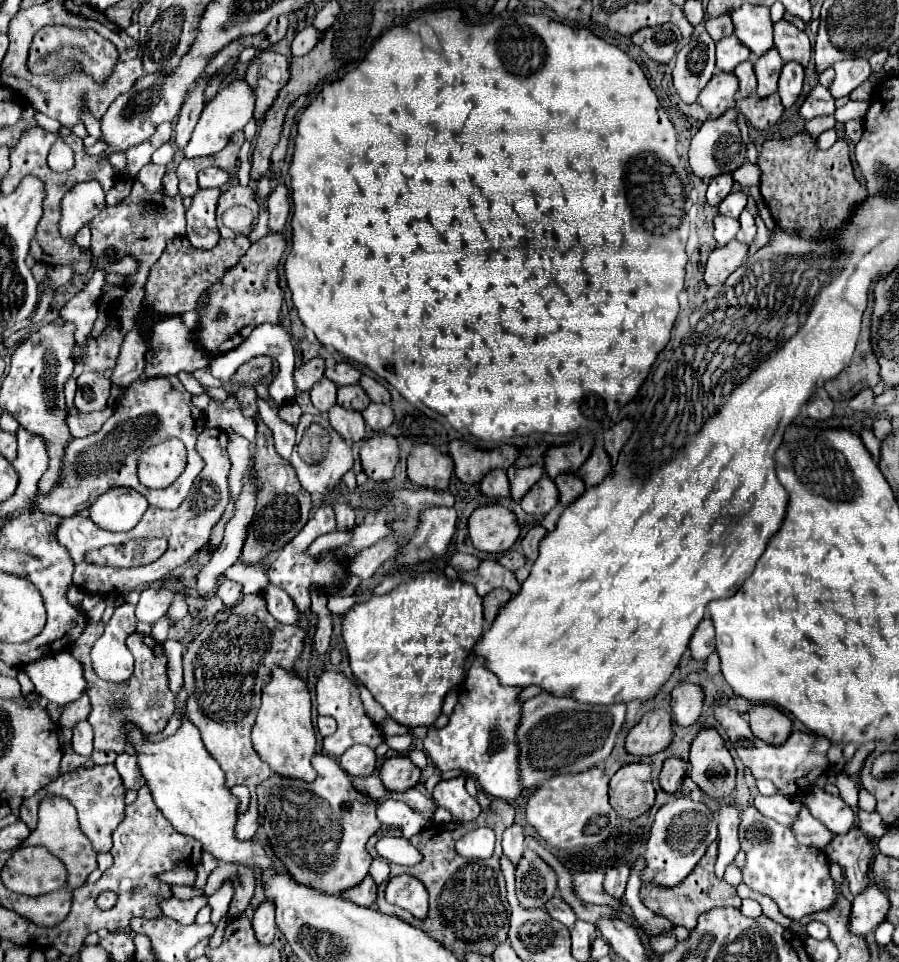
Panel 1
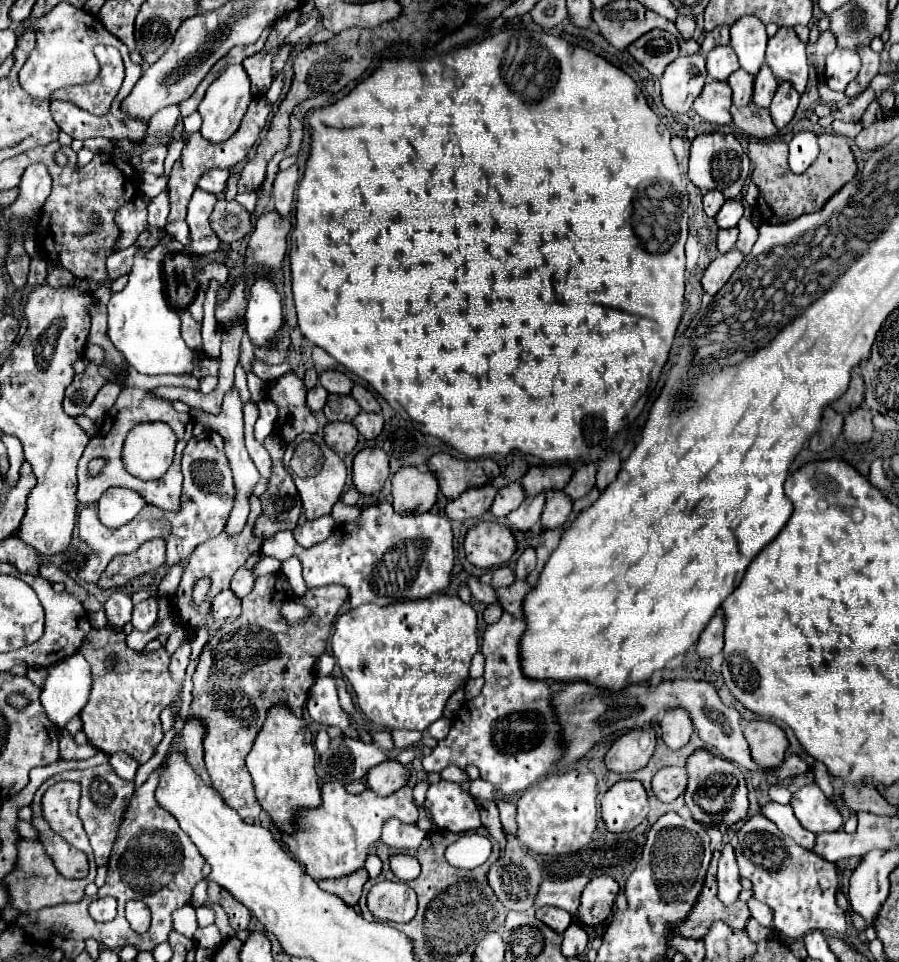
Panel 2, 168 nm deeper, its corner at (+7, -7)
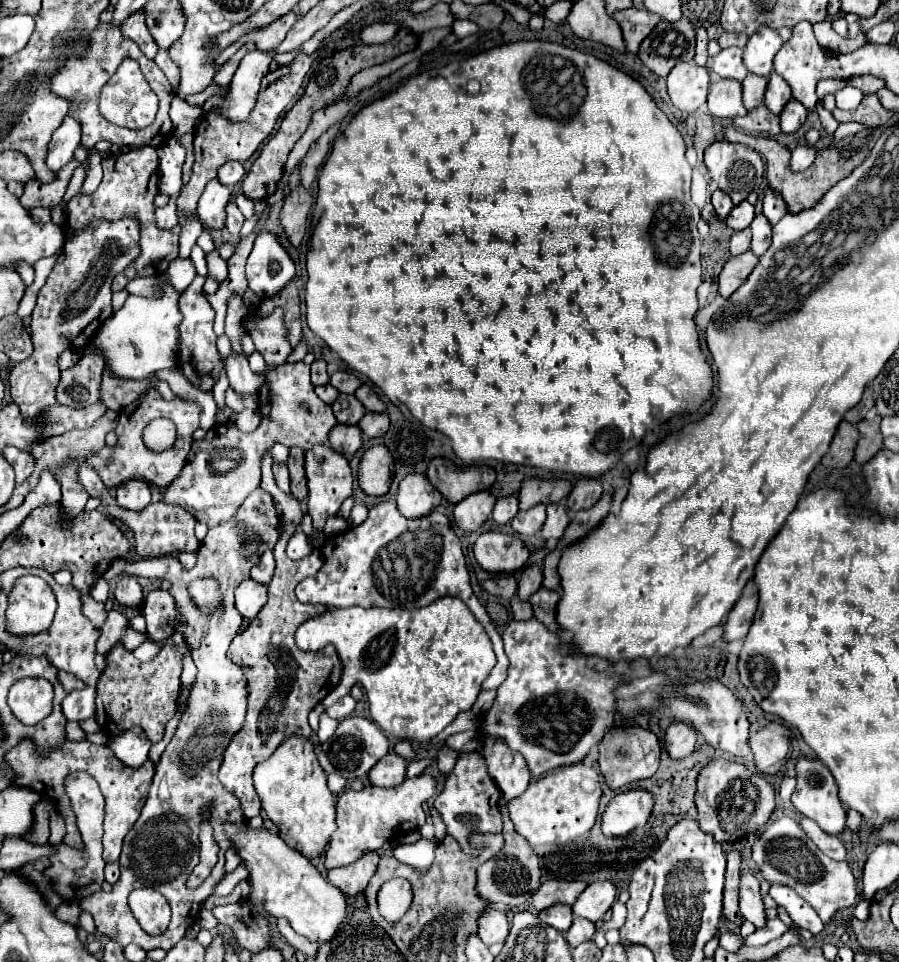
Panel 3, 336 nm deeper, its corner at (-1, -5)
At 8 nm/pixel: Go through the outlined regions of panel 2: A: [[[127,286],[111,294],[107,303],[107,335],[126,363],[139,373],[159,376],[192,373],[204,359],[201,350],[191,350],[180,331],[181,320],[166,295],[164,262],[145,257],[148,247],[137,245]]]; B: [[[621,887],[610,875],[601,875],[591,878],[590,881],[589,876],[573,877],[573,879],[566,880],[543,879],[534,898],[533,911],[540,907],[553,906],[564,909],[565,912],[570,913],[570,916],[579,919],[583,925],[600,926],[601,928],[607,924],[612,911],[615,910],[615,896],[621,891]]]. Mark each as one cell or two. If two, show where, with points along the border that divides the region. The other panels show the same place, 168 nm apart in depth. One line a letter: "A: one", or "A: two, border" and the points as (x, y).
A: one
B: two, border (589, 881), (580, 894), (579, 904), (573, 913), (574, 915)

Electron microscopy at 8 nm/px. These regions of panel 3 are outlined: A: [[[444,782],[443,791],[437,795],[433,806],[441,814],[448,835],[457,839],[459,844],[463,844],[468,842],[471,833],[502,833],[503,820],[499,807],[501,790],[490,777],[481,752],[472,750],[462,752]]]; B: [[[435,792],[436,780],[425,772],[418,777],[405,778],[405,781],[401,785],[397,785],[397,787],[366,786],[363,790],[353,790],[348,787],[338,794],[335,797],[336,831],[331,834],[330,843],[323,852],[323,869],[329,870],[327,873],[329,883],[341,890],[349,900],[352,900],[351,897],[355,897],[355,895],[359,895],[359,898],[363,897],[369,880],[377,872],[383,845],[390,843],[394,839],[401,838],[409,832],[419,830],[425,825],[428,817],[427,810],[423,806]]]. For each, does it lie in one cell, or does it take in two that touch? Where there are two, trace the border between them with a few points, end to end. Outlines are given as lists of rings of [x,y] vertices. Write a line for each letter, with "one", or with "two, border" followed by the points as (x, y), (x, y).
A: one
B: two, border (380, 853), (377, 851), (367, 851), (351, 864), (337, 866), (329, 870)

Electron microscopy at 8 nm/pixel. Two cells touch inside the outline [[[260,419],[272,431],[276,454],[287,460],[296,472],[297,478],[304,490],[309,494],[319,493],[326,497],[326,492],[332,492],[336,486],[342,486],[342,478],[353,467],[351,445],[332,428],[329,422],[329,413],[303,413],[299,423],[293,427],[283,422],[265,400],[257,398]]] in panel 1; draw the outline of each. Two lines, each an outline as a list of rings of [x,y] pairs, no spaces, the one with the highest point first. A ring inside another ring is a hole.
[[[257,398],[257,406],[260,413],[260,419],[272,431],[274,449],[276,454],[282,459],[290,462],[291,451],[295,446],[295,427],[283,422],[277,414],[277,409],[272,408],[265,400]]]
[[[303,413],[295,426],[295,446],[291,451],[290,465],[304,490],[309,494],[319,493],[326,497],[336,486],[342,486],[342,478],[353,467],[351,445],[332,428],[329,413]]]

